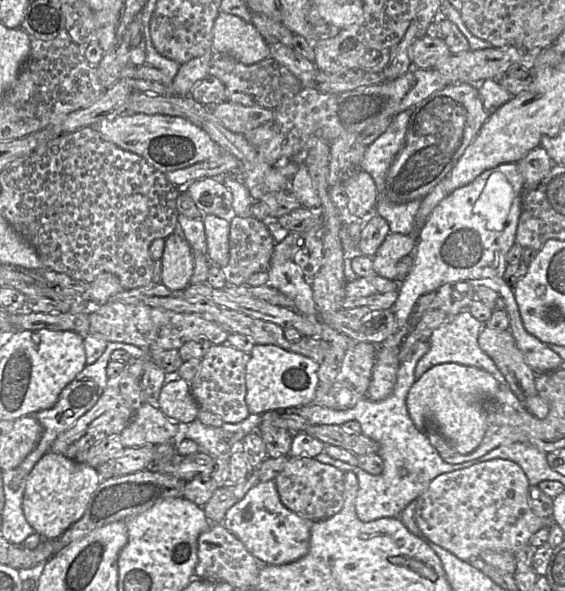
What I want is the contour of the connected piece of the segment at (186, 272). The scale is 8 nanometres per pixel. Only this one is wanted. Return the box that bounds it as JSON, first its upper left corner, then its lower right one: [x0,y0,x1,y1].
[162,231,194,290]

